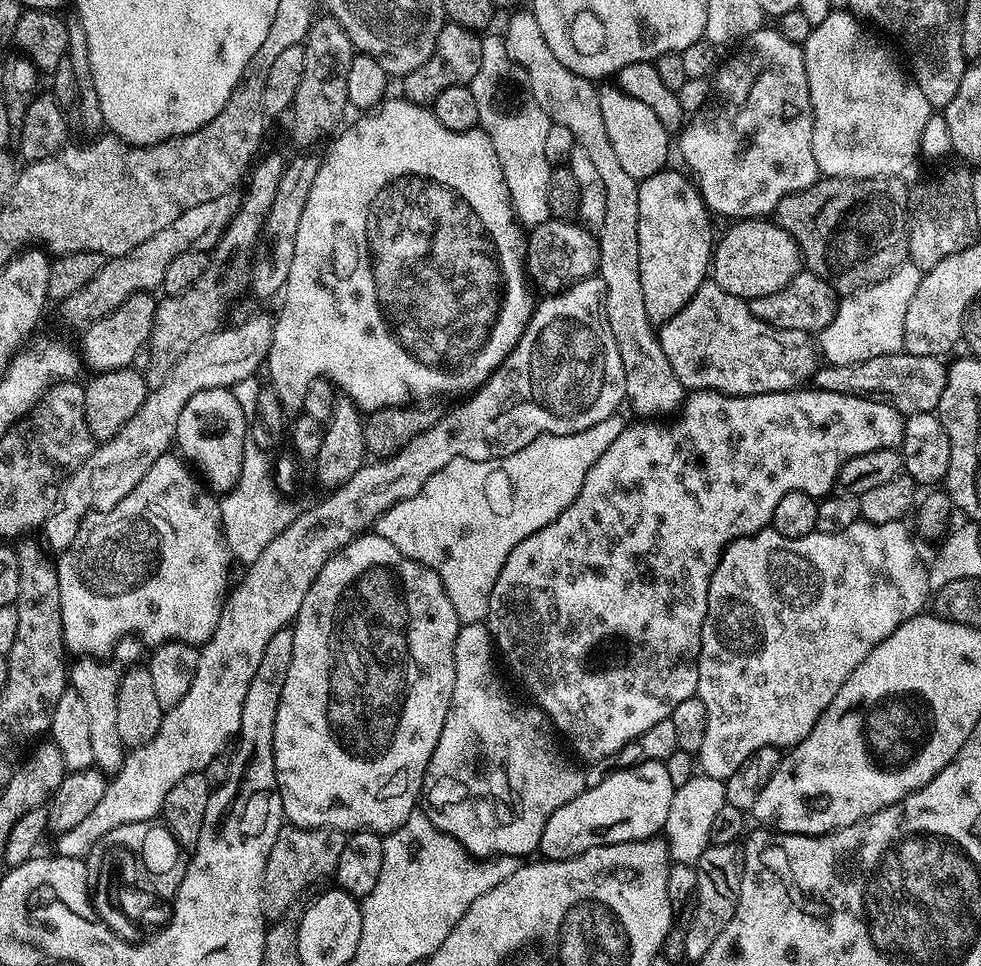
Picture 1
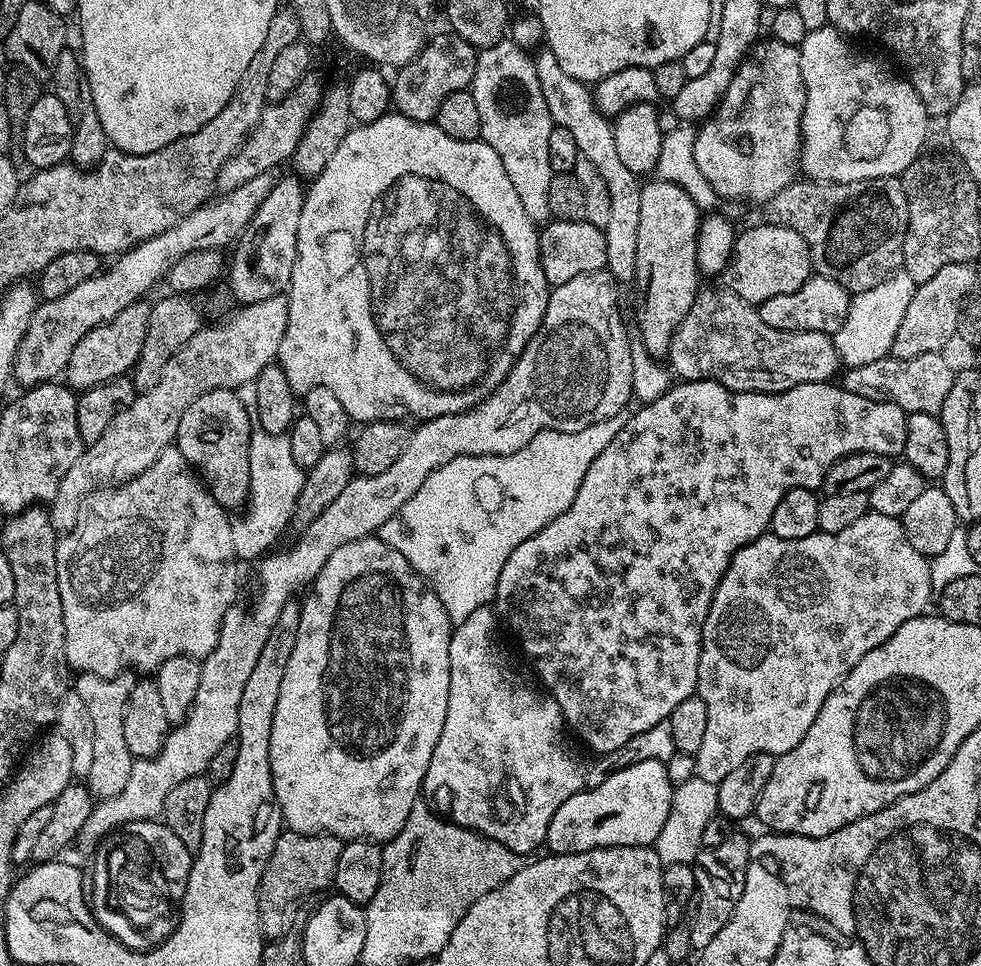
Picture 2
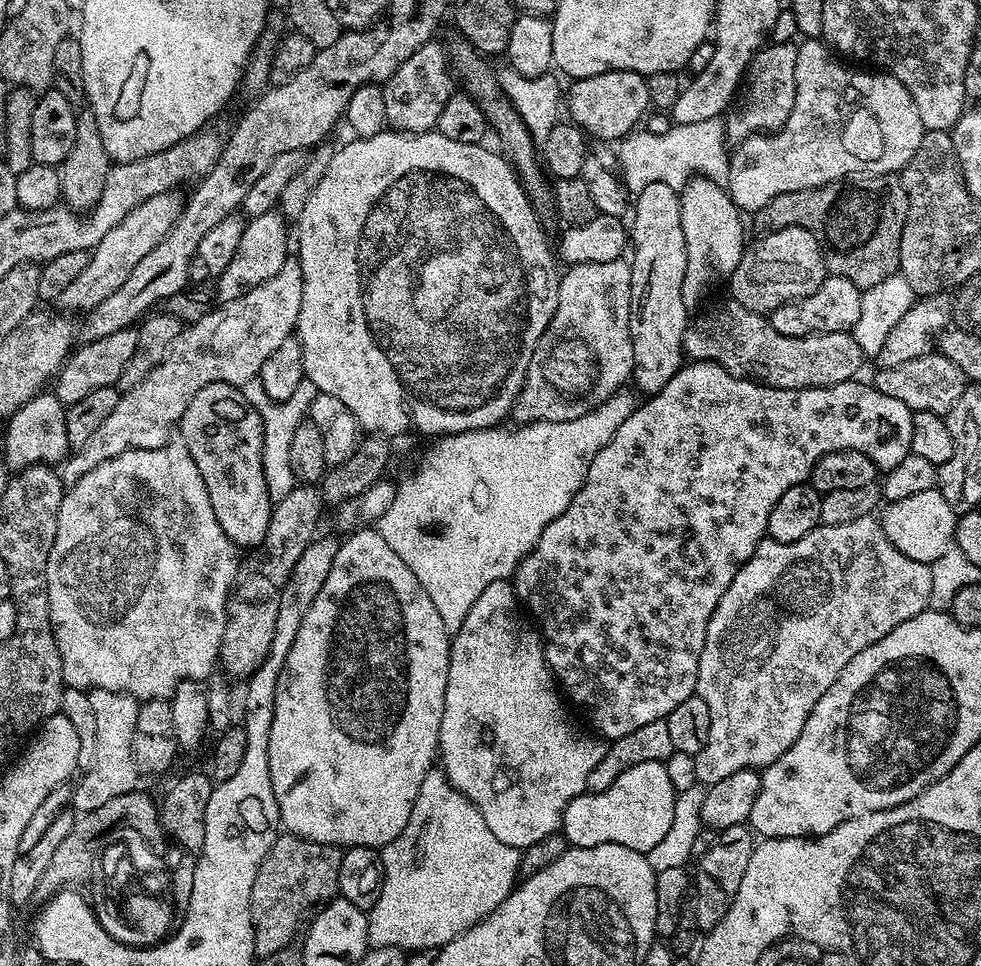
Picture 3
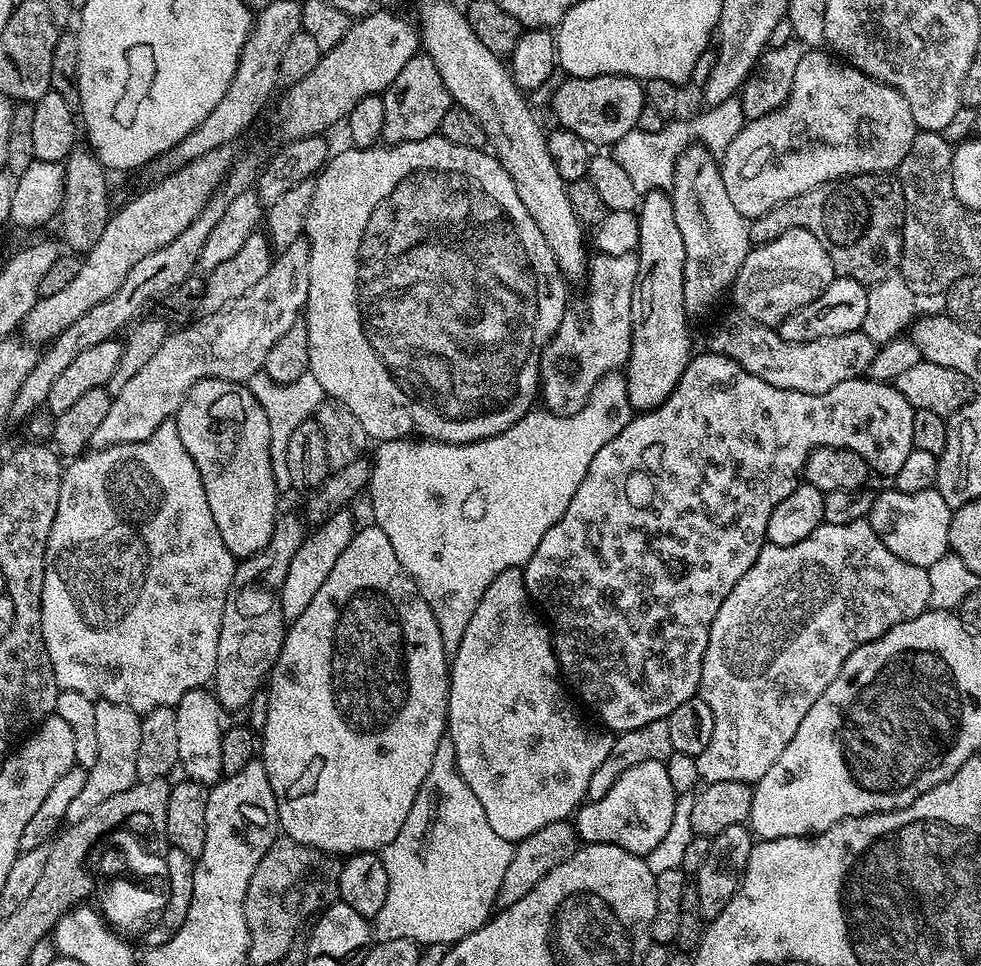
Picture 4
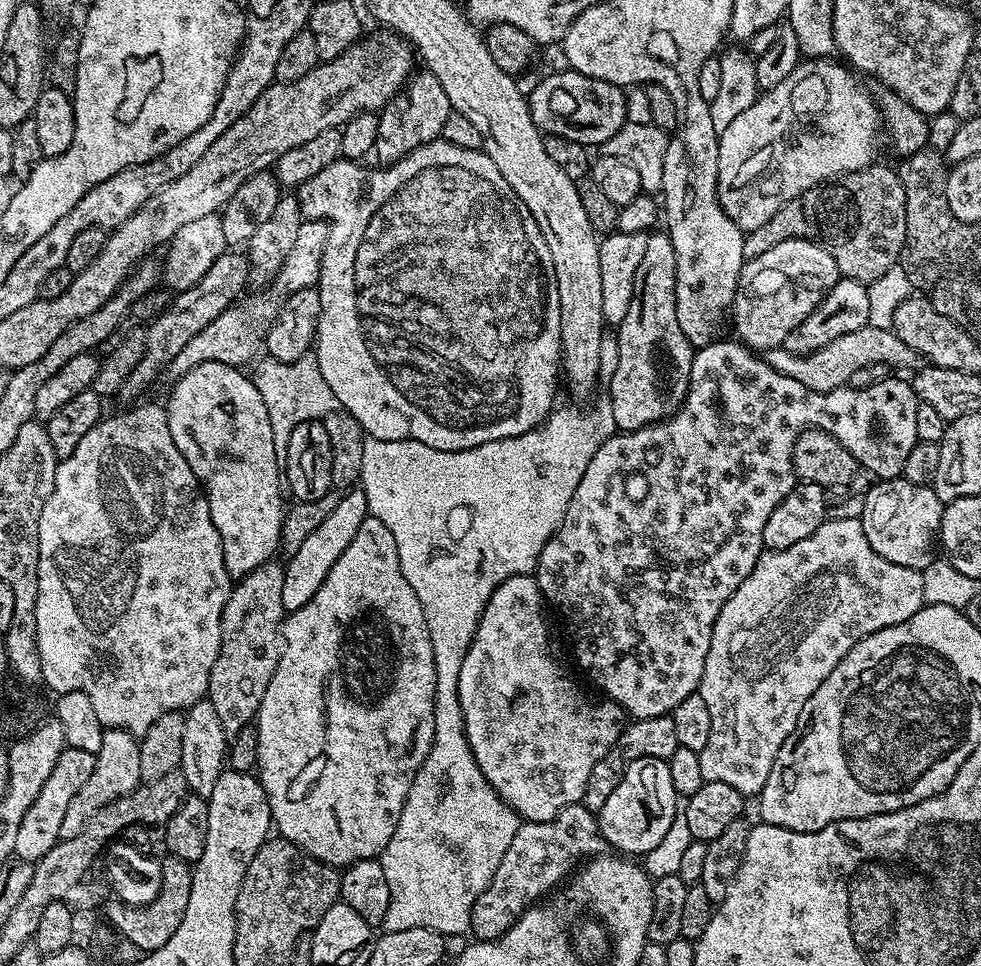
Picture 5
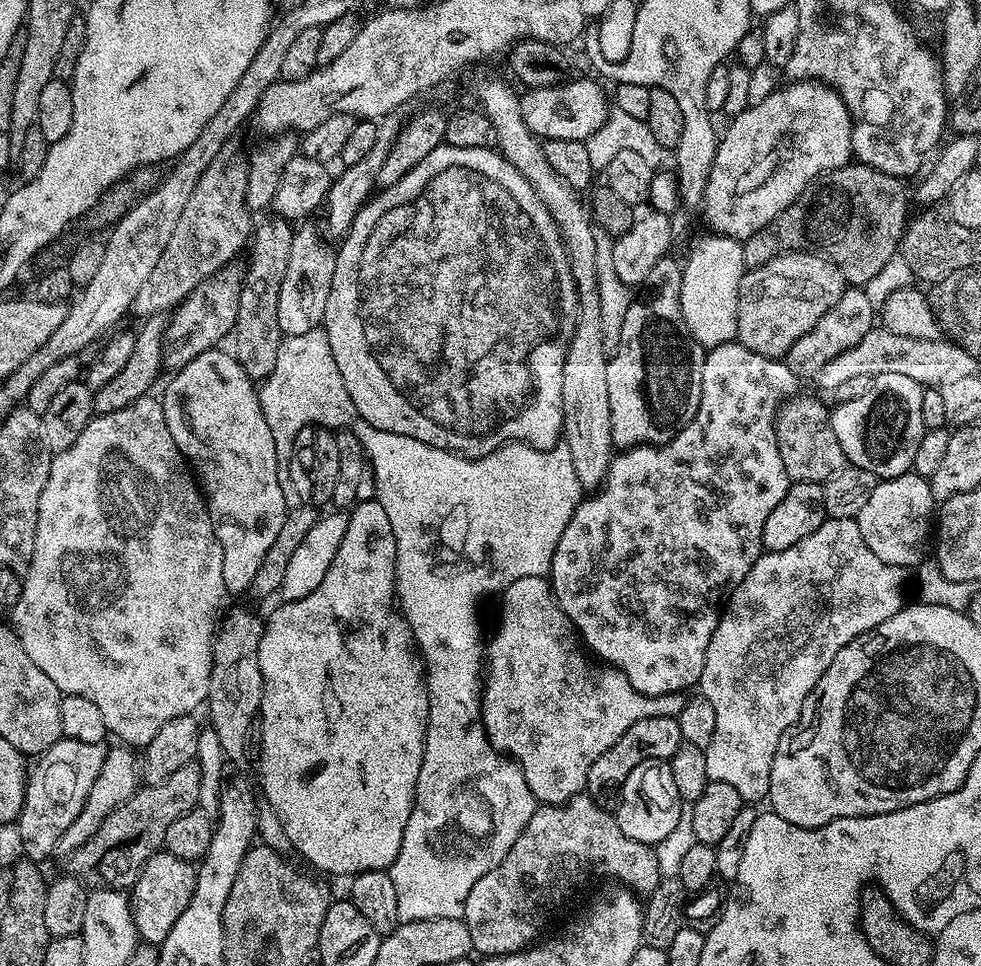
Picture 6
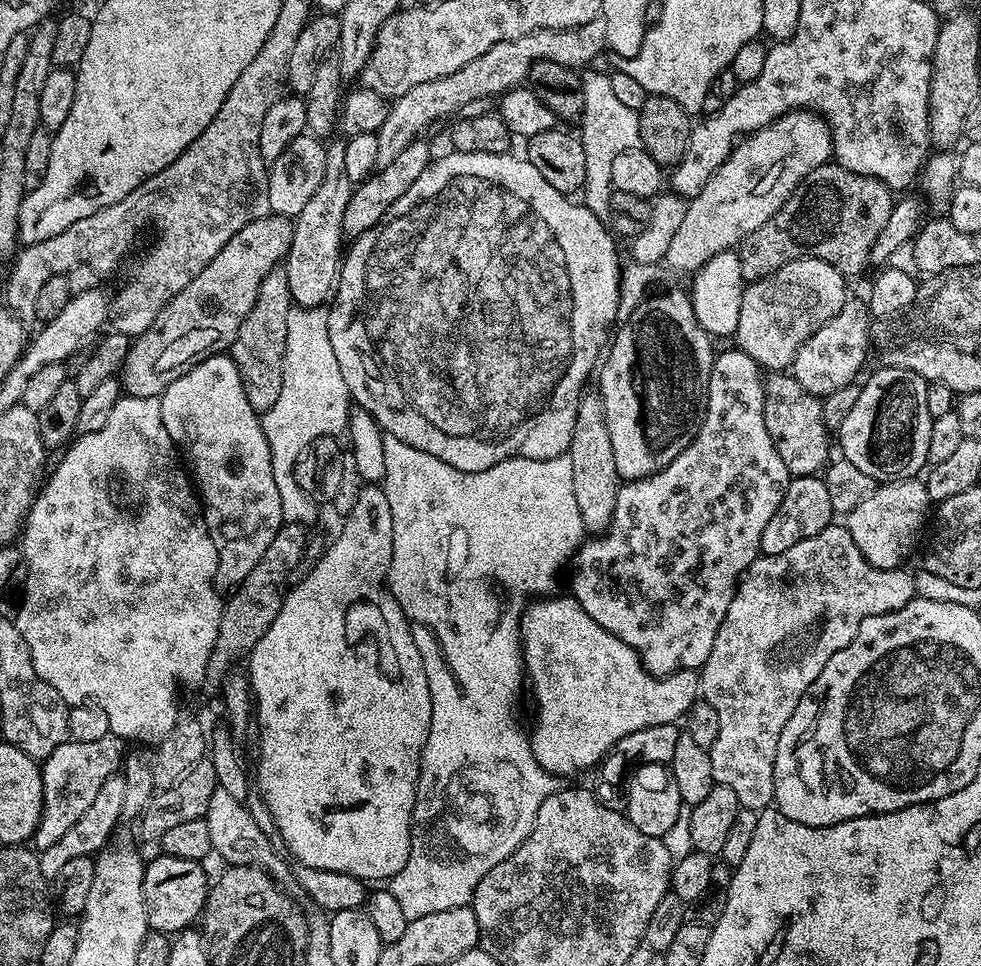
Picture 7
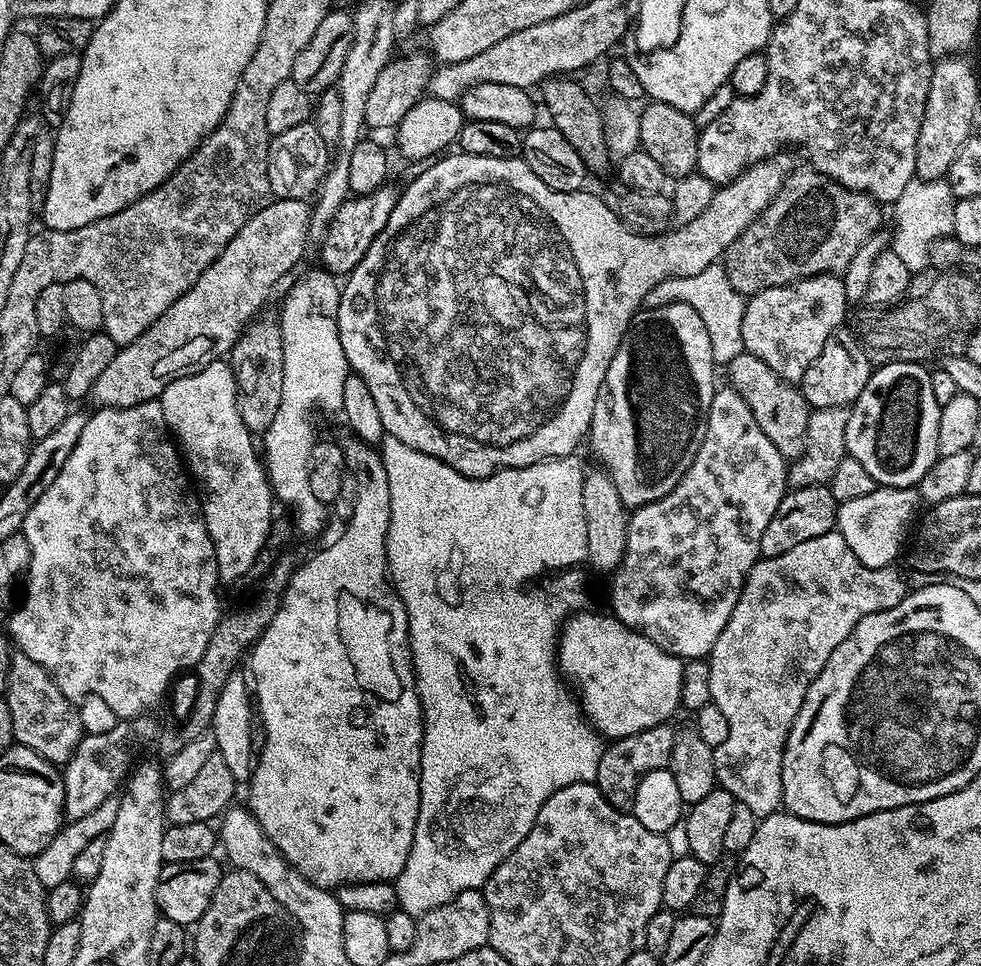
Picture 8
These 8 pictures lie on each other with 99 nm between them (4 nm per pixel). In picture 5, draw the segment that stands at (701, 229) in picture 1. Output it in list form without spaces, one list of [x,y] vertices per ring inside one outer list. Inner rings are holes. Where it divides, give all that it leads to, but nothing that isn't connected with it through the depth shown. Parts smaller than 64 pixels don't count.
[[[656,230],[648,236],[646,254],[642,254],[642,263],[638,265],[634,294],[630,298],[626,318],[622,318],[615,338],[618,342],[618,370],[614,370],[614,378],[607,383],[606,396],[612,401],[617,429],[620,432],[633,432],[651,424],[659,424],[662,420],[669,420],[678,409],[684,406],[694,349],[686,334],[682,334],[682,326],[678,326],[676,263],[674,246],[670,242],[667,231]]]

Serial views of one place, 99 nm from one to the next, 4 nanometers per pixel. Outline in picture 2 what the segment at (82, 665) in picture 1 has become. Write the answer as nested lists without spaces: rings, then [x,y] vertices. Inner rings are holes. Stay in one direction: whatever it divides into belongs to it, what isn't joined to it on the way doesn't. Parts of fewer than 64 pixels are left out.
[[[125,670],[117,676],[99,676],[89,672],[79,673],[74,680],[74,690],[90,713],[94,725],[94,759],[86,777],[86,787],[93,797],[105,800],[120,794],[130,778],[130,766],[134,757],[126,747],[126,730],[122,727],[122,717],[126,715],[126,698],[134,690],[137,677]]]

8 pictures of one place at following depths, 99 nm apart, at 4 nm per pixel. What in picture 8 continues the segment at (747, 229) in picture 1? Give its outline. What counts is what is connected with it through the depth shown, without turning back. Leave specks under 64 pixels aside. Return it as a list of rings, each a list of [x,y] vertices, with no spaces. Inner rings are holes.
[[[839,275],[811,276],[805,280],[795,280],[792,284],[774,286],[756,293],[744,305],[744,317],[742,318],[741,338],[744,343],[744,351],[752,356],[762,358],[766,366],[770,366],[784,380],[798,382],[806,374],[806,370],[822,354],[822,346],[841,327],[844,315],[850,311],[850,305],[846,298],[844,281]]]

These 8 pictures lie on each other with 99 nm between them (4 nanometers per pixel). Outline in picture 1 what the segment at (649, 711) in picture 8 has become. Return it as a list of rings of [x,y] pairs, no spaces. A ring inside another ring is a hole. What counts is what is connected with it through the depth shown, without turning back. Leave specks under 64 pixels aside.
[[[487,623],[463,625],[460,633],[456,635],[454,644],[454,694],[450,702],[450,710],[446,714],[446,722],[442,726],[442,734],[438,738],[438,746],[434,746],[434,754],[430,754],[430,762],[426,766],[422,789],[422,811],[426,818],[430,818],[430,822],[439,832],[445,832],[447,836],[458,841],[473,858],[495,858],[497,856],[528,858],[531,857],[528,856],[531,852],[535,853],[539,849],[542,842],[542,830],[546,830],[546,822],[550,822],[550,814],[554,814],[554,810],[558,810],[558,806],[566,806],[566,802],[578,798],[578,794],[584,792],[584,774],[579,767],[576,769],[560,753],[559,746],[552,741],[553,733],[549,731],[550,722],[544,713],[535,706],[523,708],[522,705],[515,704],[504,693],[504,688],[500,685],[499,678],[496,677],[496,668],[492,665],[492,656],[494,657],[494,645]]]

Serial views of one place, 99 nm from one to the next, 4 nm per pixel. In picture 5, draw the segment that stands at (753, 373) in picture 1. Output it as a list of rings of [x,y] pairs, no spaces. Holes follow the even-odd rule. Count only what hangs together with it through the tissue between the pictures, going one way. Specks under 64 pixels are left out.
[[[868,323],[862,330],[842,334],[842,338],[836,338],[834,342],[830,342],[830,346],[822,346],[822,350],[814,350],[814,354],[795,356],[790,354],[790,350],[781,346],[770,349],[766,354],[766,361],[774,370],[786,374],[786,378],[794,378],[794,382],[802,382],[802,386],[810,390],[829,392],[835,388],[845,387],[850,374],[863,370],[865,366],[885,364],[890,370],[912,367],[915,369],[918,357],[916,352],[910,350],[910,346],[906,346],[906,342],[902,342],[902,338],[898,338],[898,334],[891,328],[876,328]]]

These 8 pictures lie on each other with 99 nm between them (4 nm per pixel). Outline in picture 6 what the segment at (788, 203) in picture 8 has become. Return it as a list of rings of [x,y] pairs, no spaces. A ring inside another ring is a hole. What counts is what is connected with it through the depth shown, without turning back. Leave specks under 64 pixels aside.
[[[849,162],[833,172],[823,172],[806,186],[806,190],[802,190],[794,203],[774,218],[774,222],[743,241],[745,269],[762,266],[786,252],[815,252],[829,260],[849,285],[863,286],[878,274],[878,270],[882,270],[882,266],[886,266],[886,262],[890,262],[892,256],[897,255],[900,241],[904,239],[904,229],[910,219],[910,192],[904,189],[904,184],[901,177],[882,174],[882,170],[874,170],[859,162]]]

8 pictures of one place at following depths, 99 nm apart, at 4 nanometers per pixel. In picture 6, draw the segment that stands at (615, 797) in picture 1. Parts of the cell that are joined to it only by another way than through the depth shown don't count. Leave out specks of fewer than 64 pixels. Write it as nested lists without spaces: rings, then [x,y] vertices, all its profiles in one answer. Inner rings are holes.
[[[647,760],[630,770],[630,778],[626,778],[622,786],[614,815],[626,838],[634,838],[634,842],[654,846],[662,842],[662,838],[666,838],[670,830],[674,830],[681,807],[682,801],[678,789],[674,786],[671,763],[666,760]]]

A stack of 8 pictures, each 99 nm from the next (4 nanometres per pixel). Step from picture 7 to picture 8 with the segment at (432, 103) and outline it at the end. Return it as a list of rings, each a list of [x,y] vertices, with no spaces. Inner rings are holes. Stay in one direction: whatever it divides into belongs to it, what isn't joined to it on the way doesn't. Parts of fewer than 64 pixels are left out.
[[[538,22],[538,26],[526,26],[526,30],[518,30],[502,38],[502,42],[494,42],[490,50],[482,50],[482,54],[474,54],[474,58],[466,58],[466,62],[440,64],[430,78],[427,95],[456,102],[470,86],[482,82],[502,82],[502,86],[532,90],[535,84],[536,87],[543,85],[547,79],[549,77],[544,73],[544,22]]]

